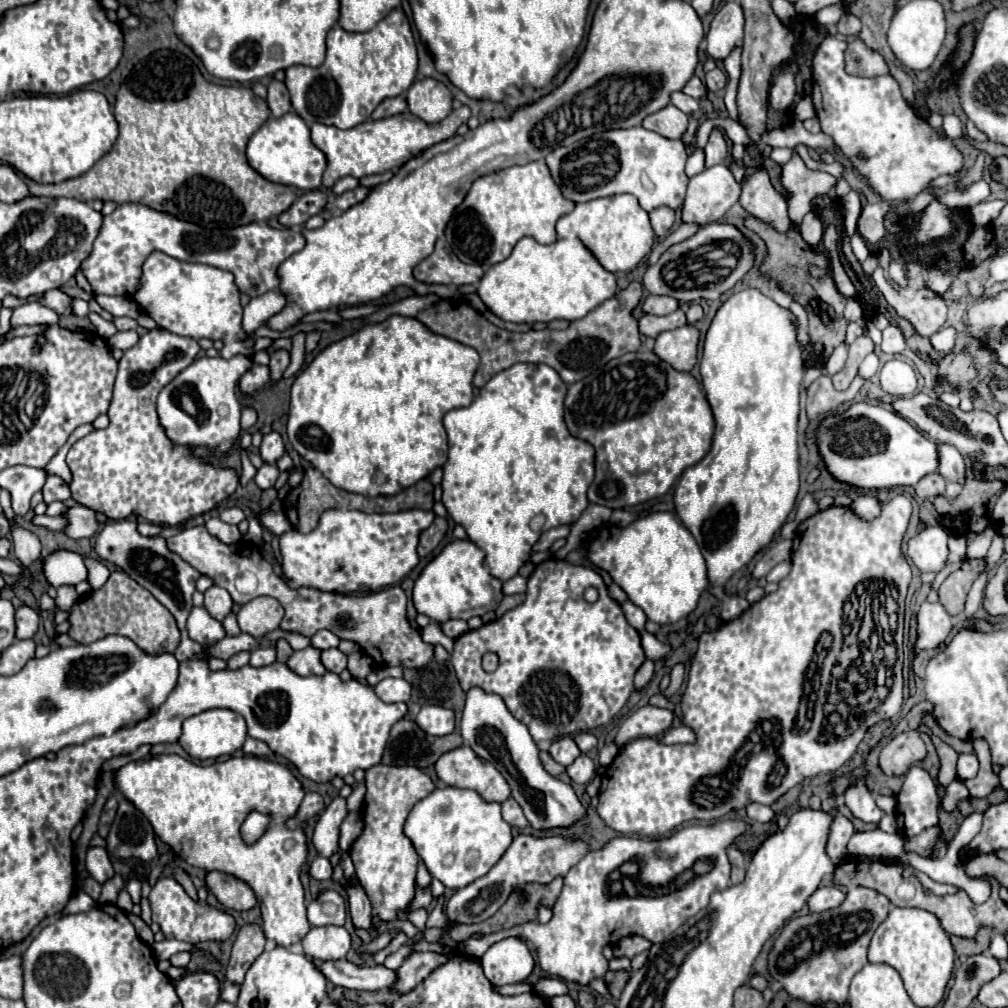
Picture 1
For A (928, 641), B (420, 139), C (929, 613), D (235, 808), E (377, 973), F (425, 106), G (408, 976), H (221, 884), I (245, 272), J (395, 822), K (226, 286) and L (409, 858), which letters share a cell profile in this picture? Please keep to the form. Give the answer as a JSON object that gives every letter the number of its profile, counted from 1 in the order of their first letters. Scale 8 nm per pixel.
{"A":1,"B":2,"C":1,"D":3,"E":4,"F":5,"G":6,"H":7,"I":8,"J":9,"K":10,"L":9}

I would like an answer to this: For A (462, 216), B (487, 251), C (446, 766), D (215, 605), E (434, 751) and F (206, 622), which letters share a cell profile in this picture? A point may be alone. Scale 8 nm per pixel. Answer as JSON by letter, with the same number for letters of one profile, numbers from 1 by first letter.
{"A":1,"B":1,"C":2,"D":3,"E":4,"F":5}

